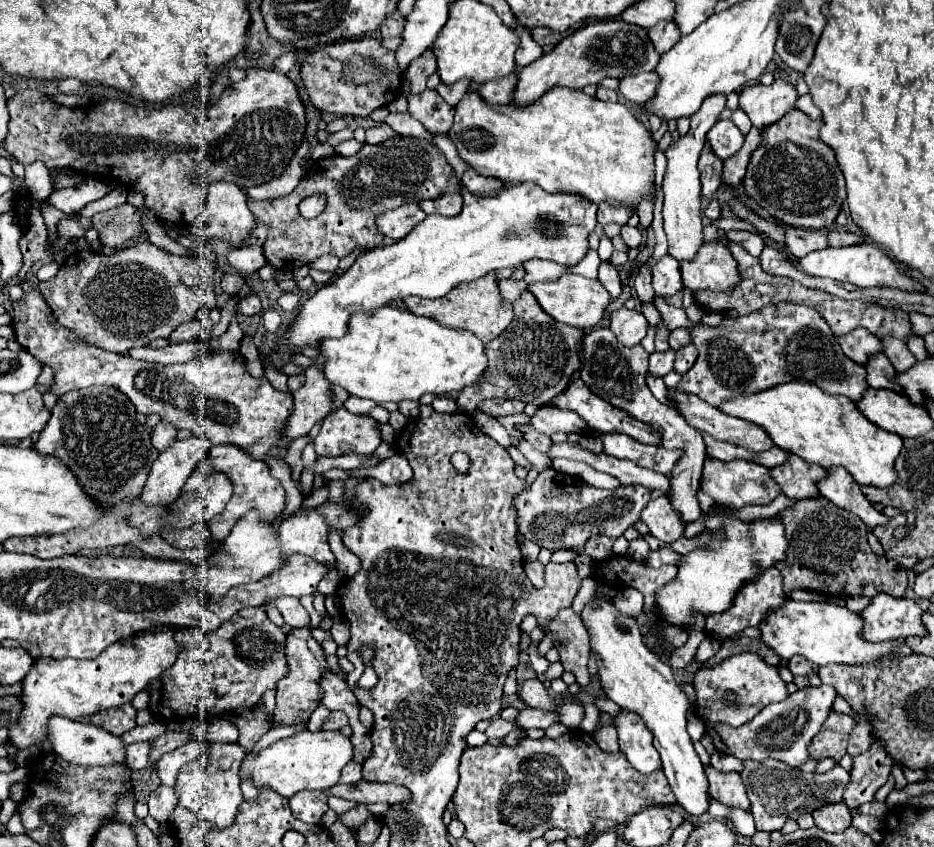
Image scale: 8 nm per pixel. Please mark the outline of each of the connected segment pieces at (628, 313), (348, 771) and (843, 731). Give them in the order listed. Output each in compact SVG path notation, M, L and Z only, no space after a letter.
M623 307L623 309L611 313L611 327L609 329L615 333L615 337L619 339L621 345L633 347L633 345L639 345L641 339L647 335L649 323L643 313Z
M349 761L343 767L343 773L341 773L339 783L357 783L359 779L361 779L361 765L355 763L355 761Z
M831 711L827 721L823 723L823 729L815 735L811 743L813 759L833 757L835 761L841 761L841 757L847 753L847 739L853 727L855 727L853 715Z

